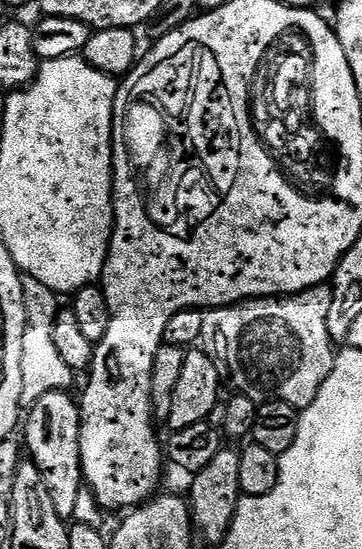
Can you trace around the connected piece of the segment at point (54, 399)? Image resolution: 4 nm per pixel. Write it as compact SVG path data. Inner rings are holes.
M68 390L62 391L53 391L49 393L44 393L37 401L35 401L33 407L28 408L27 414L29 415L26 417L24 416L23 419L23 431L25 427L25 443L24 446L27 448L29 446L29 451L31 454L31 462L41 470L41 480L45 483L45 492L49 494L51 497L51 505L55 507L55 513L59 513L59 517L66 521L72 520L74 516L73 514L77 511L77 502L81 499L81 491L83 492L83 476L81 474L81 408L79 406L78 400L76 398L73 399L71 397L72 394Z

